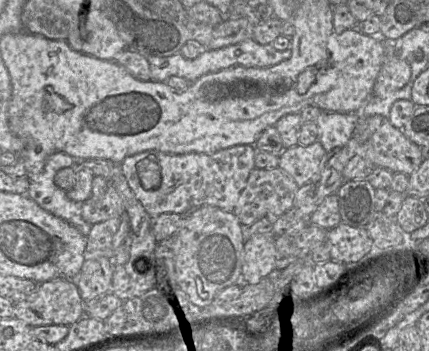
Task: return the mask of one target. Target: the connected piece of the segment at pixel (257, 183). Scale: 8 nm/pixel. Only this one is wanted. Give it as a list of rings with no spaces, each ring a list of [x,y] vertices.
[[[279,167],[254,168],[233,213],[244,228],[261,218],[278,218],[292,207],[298,188],[293,178]]]

